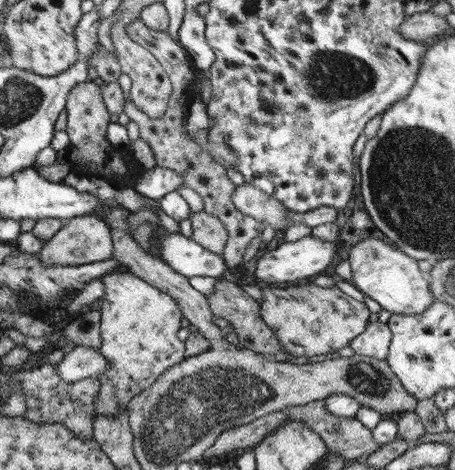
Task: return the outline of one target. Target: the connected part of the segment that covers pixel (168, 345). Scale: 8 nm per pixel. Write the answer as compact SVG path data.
M128 270L111 272L100 280L105 285L105 294L103 304L100 305L102 345L98 351L109 361L109 370L96 375L101 381L101 386L95 408L98 414L110 415L126 410L127 403L130 403L135 395L150 387L167 369L186 359L182 352L182 342L176 334L182 327L184 315L176 300Z

